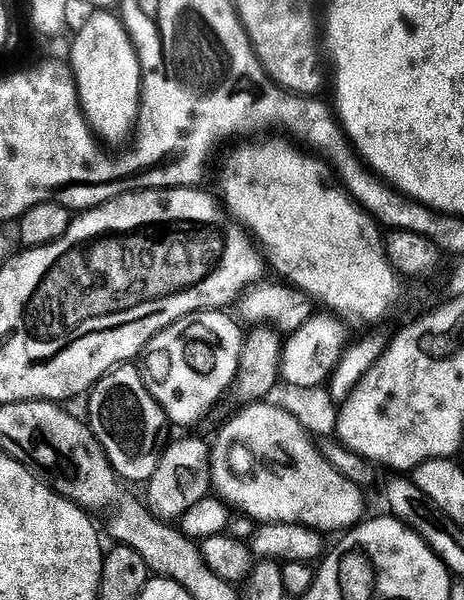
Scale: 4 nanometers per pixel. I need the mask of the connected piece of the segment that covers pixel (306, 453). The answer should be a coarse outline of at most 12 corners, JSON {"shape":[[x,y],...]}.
{"shape":[[285,409],[218,431],[212,492],[257,523],[325,535],[366,494]]}

